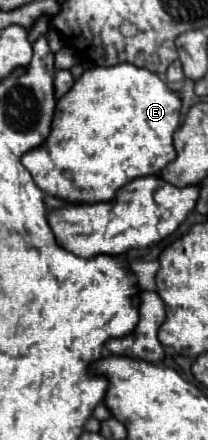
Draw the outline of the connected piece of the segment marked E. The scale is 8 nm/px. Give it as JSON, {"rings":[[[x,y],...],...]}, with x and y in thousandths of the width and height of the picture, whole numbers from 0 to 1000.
{"rings":[[[567,143],[567,148],[538,148],[538,152],[442,152],[442,157],[413,157],[385,180],[365,180],[365,189],[346,193],[346,202],[298,225],[279,225],[269,252],[260,252],[260,270],[250,270],[250,298],[240,298],[231,316],[192,334],[144,339],[106,357],[106,375],[144,389],[163,416],[212,439],[231,439],[250,448],[308,452],[327,461],[471,461],[471,457],[529,457],[548,448],[548,439],[577,425],[596,425],[606,416],[625,416],[635,407],[702,402],[702,398],[760,398],[846,357],[846,343],[837,343],[837,330],[827,330],[827,307],[856,293],[856,275],[865,275],[865,225],[856,225],[856,216],[837,207],[817,207],[798,198],[798,189],[750,166],[721,166],[712,157],[663,157],[663,152],[625,148],[625,143]]]}

